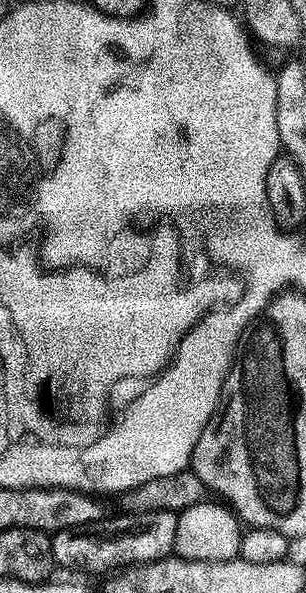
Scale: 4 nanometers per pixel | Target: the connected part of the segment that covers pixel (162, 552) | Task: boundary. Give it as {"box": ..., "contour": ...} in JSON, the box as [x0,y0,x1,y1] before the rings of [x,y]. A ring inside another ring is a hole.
{"box":[50,511,177,572],"contour":[[[140,511],[118,515],[115,519],[103,517],[97,523],[69,527],[53,532],[50,544],[54,562],[59,568],[75,567],[78,571],[111,572],[129,567],[132,563],[151,563],[165,559],[174,550],[177,514],[173,511]]]}

